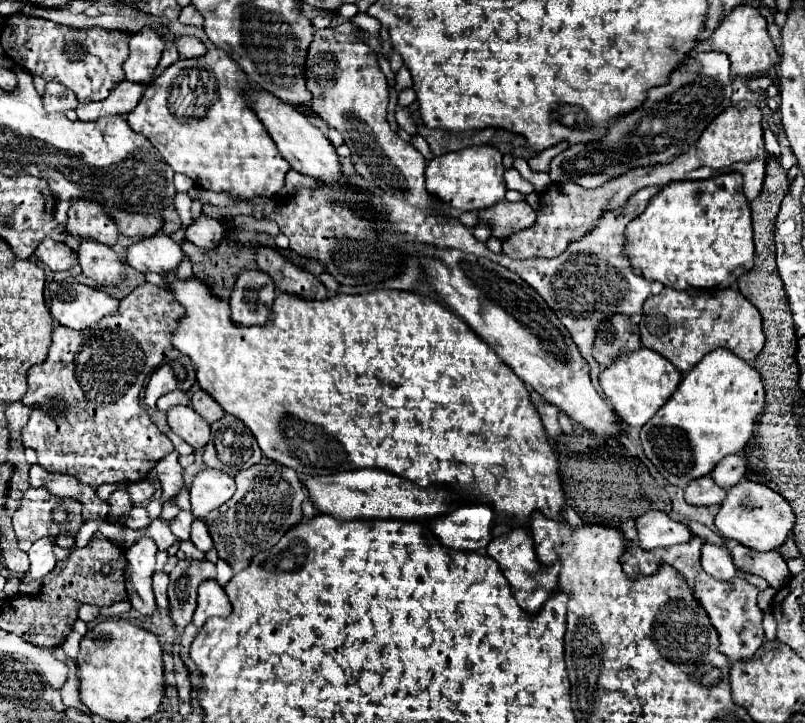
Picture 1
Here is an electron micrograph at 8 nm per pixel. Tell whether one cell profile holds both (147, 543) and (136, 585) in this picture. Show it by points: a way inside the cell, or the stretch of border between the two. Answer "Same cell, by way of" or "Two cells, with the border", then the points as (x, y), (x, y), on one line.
Same cell, by way of (139, 575)

